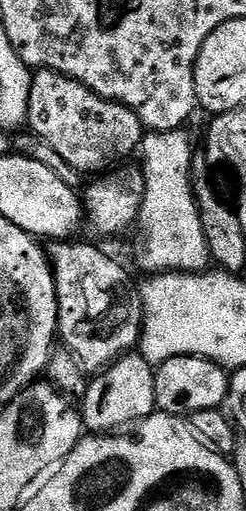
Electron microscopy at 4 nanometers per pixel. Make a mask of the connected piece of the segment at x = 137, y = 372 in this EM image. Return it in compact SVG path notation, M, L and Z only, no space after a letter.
M138 351L124 353L112 365L94 374L88 380L87 390L81 398L83 427L91 435L111 435L126 430L154 412L155 369Z

